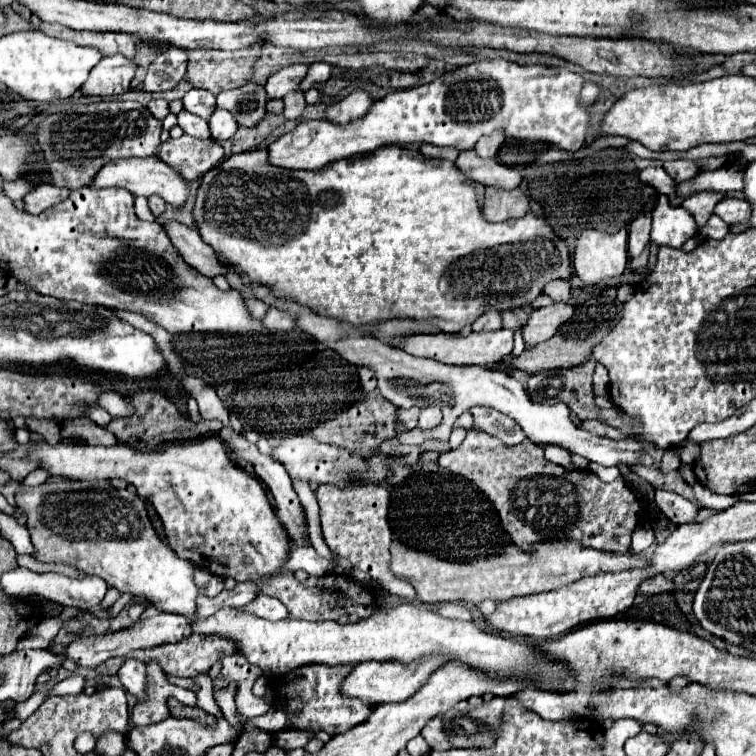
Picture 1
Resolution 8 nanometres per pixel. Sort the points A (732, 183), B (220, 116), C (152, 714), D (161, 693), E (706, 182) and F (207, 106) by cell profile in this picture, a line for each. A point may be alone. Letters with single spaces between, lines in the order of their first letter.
A E
B
C D
F

